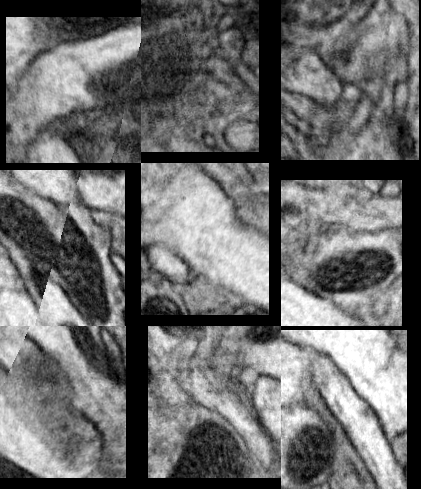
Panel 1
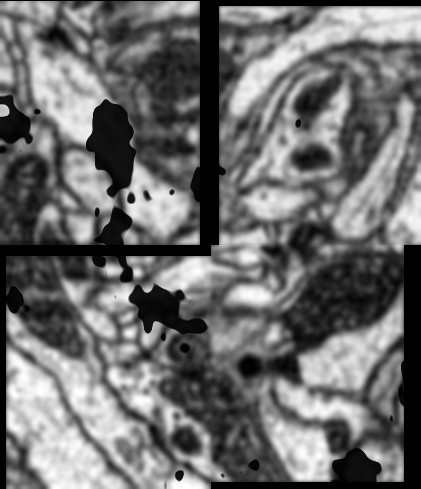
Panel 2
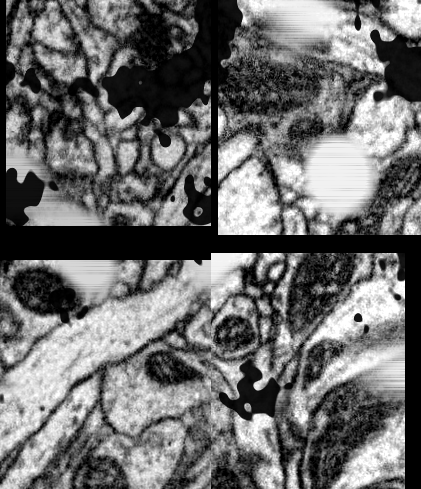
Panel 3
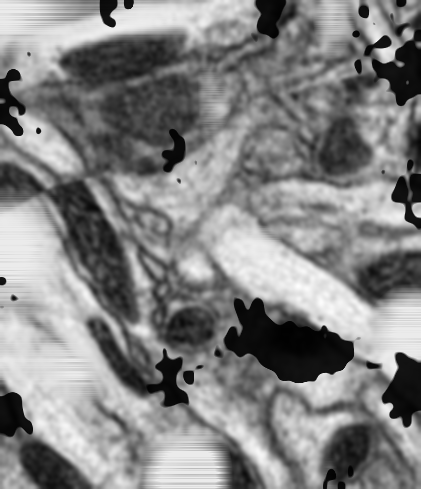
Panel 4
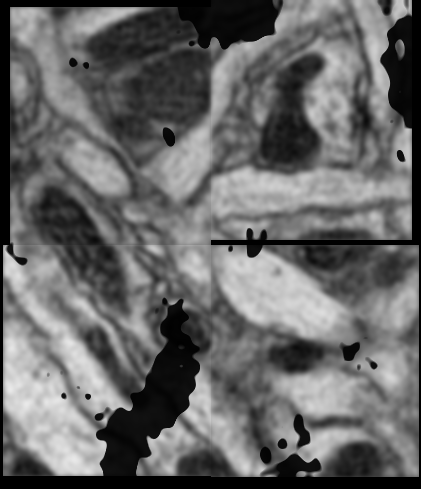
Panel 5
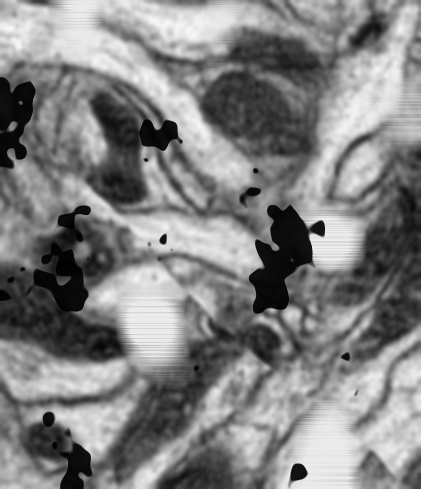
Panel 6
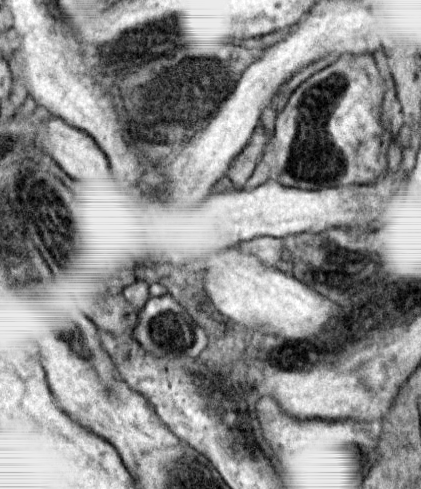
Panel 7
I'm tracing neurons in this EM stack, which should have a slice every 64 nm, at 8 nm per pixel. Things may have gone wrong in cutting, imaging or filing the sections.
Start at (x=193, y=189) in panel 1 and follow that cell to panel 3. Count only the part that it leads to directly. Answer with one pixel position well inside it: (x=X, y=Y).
(x=243, y=215)

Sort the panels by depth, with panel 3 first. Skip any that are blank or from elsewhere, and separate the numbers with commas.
3, 1, 4, 5, 7, 6, 2

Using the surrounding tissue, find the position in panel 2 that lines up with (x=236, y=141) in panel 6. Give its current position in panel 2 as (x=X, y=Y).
(x=186, y=108)

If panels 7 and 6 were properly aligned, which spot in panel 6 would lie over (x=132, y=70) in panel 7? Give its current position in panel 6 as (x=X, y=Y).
(x=299, y=81)

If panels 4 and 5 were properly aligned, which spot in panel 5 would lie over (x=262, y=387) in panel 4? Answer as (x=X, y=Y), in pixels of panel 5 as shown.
(x=249, y=401)

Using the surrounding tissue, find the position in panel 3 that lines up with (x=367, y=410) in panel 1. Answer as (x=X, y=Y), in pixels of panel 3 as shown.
(x=30, y=442)

